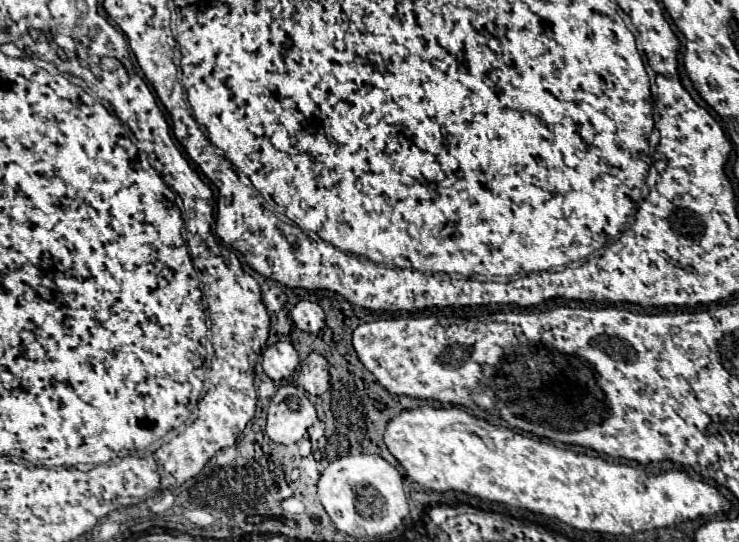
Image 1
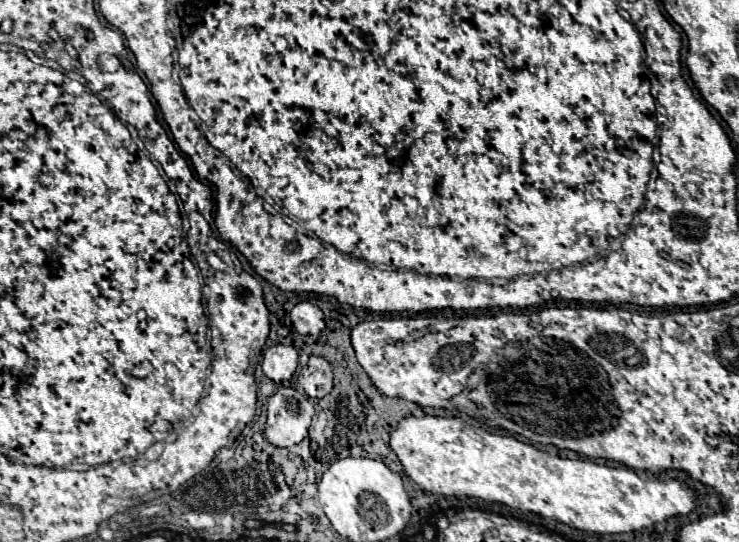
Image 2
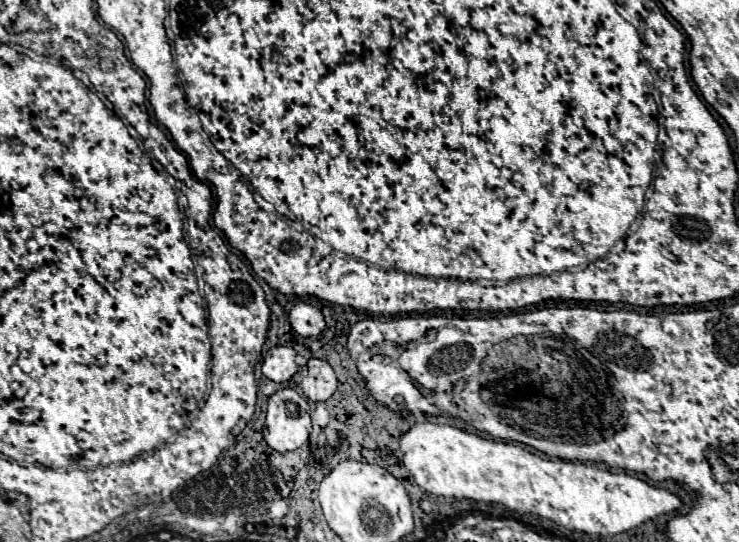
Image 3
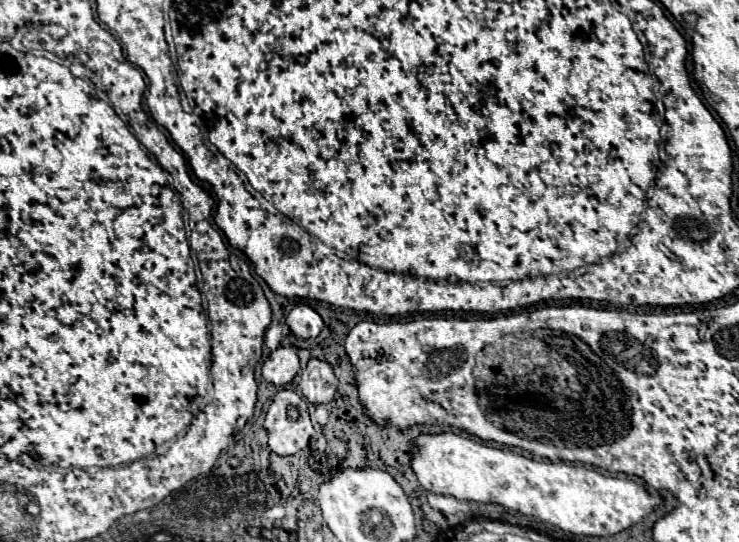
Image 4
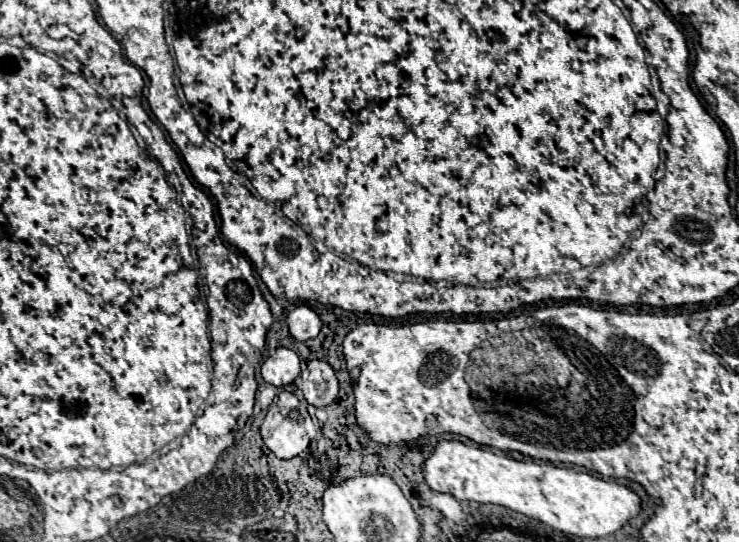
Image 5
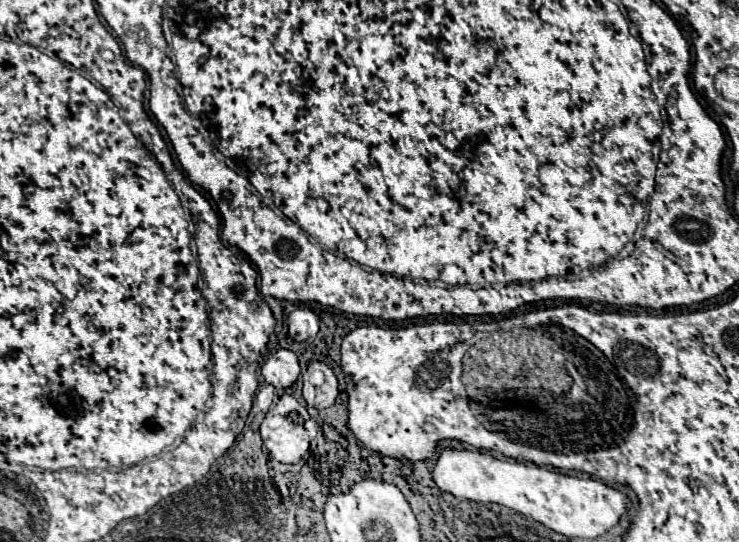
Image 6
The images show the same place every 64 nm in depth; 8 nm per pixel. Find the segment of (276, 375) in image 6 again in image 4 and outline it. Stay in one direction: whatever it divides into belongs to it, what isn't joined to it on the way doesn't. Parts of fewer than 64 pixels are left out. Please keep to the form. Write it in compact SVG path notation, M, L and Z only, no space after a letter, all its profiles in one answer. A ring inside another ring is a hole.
M278 346L276 350L270 352L266 362L262 364L262 378L276 386L284 386L296 376L298 370L300 370L300 364L294 348Z

